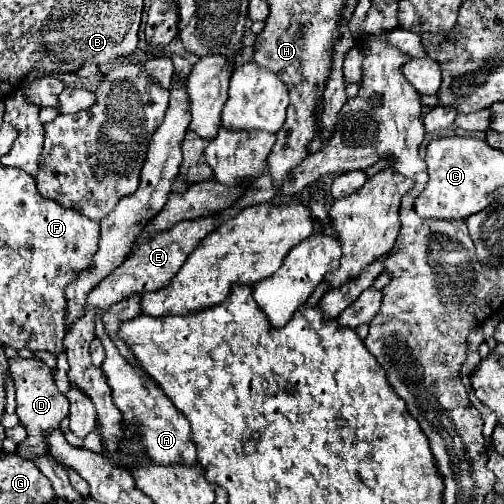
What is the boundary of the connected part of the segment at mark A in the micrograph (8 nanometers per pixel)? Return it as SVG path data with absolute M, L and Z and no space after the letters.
M96 316L96 338L102 342L104 352L106 352L102 372L104 372L104 378L106 378L108 386L112 388L114 404L122 412L124 424L140 438L140 442L144 444L150 458L154 462L162 464L162 466L164 464L174 464L174 462L180 462L180 464L196 462L196 448L194 448L194 444L190 440L190 424L188 424L188 420L180 412L176 412L176 408L168 400L168 396L160 390L160 386L142 368L136 368L134 364L130 364L118 352L114 342L104 332L100 316Z

